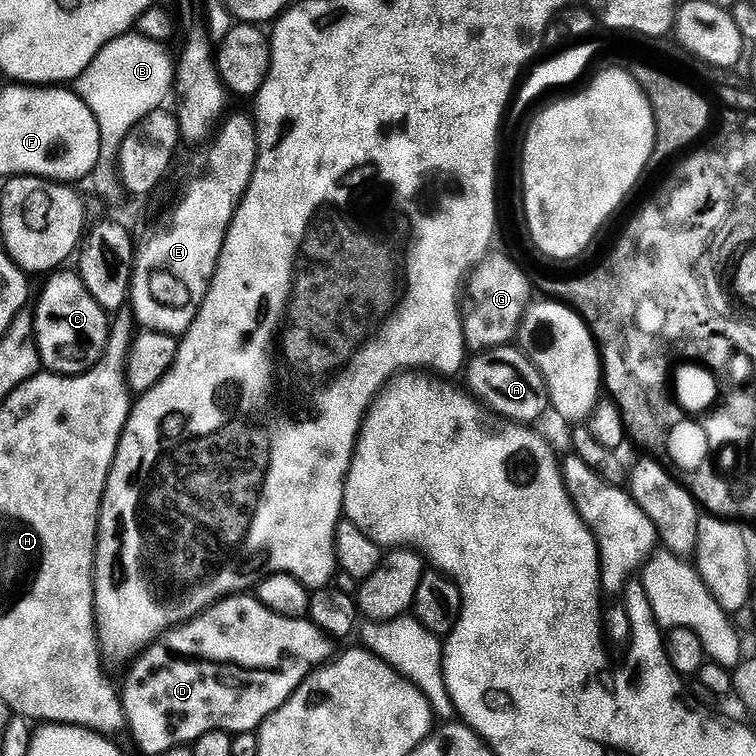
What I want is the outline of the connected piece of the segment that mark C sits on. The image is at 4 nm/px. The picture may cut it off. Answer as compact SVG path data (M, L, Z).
M57 270L47 277L40 301L34 304L36 351L47 371L58 376L80 376L104 357L108 345L110 316L86 290L75 271Z

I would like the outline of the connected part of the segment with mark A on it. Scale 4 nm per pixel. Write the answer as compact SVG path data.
M505 346L473 355L467 361L467 368L467 387L471 395L493 413L496 411L505 421L532 426L535 425L535 420L543 418L544 411L549 411L550 401L546 382L540 371L533 366L531 359L525 356L519 347Z

